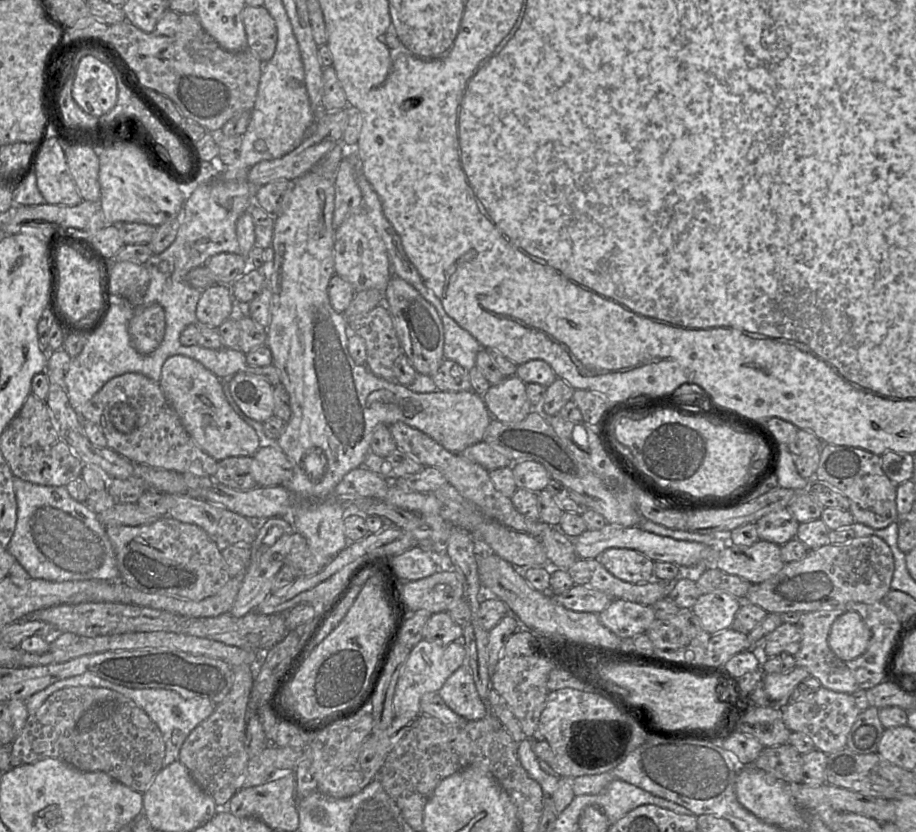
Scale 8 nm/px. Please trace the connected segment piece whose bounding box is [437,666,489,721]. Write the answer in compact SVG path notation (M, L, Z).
M465 667L456 670L437 692L445 704L467 721L476 721L489 714L489 705L480 697L472 674Z

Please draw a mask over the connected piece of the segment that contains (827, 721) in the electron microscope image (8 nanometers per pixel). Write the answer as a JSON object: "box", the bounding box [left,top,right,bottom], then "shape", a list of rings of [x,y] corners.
{"box":[782,687,860,755],"shape":[[[825,687],[810,694],[806,699],[790,701],[782,709],[783,720],[791,732],[800,732],[808,736],[815,749],[826,755],[845,748],[847,736],[860,711],[849,694],[834,692]]]}

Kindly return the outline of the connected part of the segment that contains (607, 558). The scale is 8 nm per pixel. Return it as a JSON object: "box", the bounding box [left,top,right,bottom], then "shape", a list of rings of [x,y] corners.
{"box":[596,548,654,584],"shape":[[[609,548],[596,559],[620,580],[643,584],[654,579],[654,561],[638,551],[628,548]]]}

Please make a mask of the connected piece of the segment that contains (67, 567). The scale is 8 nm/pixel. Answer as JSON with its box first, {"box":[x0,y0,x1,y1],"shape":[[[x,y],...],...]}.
{"box":[8,477,121,582],"shape":[[[14,477],[17,521],[8,545],[30,578],[51,582],[121,581],[115,548],[99,516],[72,498],[65,486],[45,486]]]}

